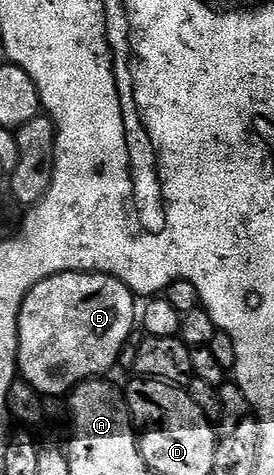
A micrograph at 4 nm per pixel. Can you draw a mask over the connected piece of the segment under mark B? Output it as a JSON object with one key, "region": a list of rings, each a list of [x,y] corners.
{"region":[[[100,270],[61,272],[44,278],[24,298],[18,315],[17,375],[28,382],[44,398],[62,396],[74,391],[85,380],[102,378],[110,367],[118,363],[123,344],[136,328],[135,293],[114,276],[105,276]]]}

